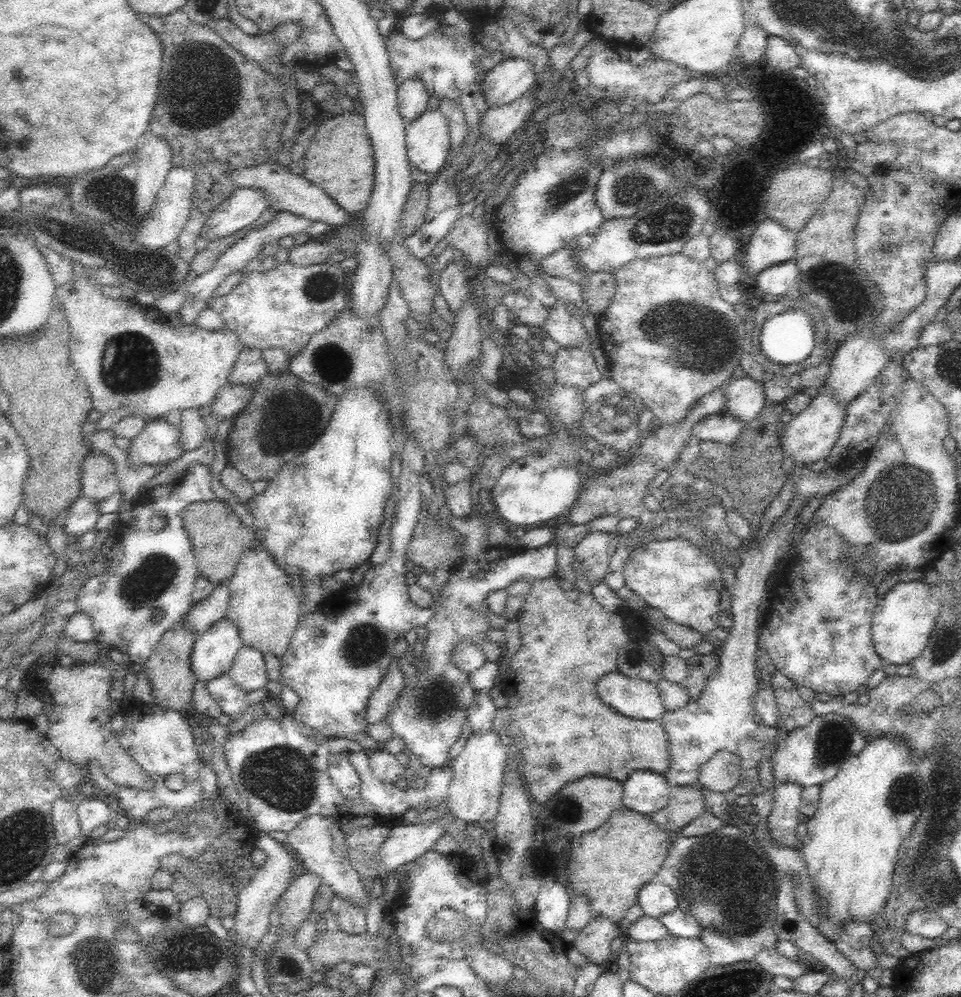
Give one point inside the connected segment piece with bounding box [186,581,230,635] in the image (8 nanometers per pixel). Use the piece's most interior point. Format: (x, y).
(201, 615)

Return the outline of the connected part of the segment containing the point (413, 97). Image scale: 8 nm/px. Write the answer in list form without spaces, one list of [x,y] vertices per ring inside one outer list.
[[[410,78],[403,81],[397,88],[397,105],[399,113],[406,120],[414,120],[420,114],[424,114],[428,108],[429,92],[424,87],[421,79]]]

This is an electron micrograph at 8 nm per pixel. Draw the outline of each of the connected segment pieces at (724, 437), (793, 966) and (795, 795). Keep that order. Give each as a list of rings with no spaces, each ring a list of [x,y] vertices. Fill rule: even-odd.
[[[729,412],[714,414],[700,420],[692,428],[692,437],[699,441],[720,442],[733,445],[744,430],[744,424],[734,419]]]
[[[775,947],[761,950],[755,956],[756,962],[768,973],[775,976],[785,976],[792,980],[796,980],[802,976],[807,970],[810,970],[810,965],[804,961],[790,960],[784,955],[781,955]]]
[[[790,782],[775,784],[772,812],[766,823],[773,840],[780,846],[792,848],[796,844],[803,788]]]

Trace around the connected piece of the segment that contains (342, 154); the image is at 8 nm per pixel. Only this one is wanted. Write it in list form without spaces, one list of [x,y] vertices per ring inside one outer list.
[[[360,111],[333,115],[319,121],[318,132],[302,160],[303,173],[312,184],[325,190],[347,213],[362,212],[369,203],[375,182],[375,158]]]

